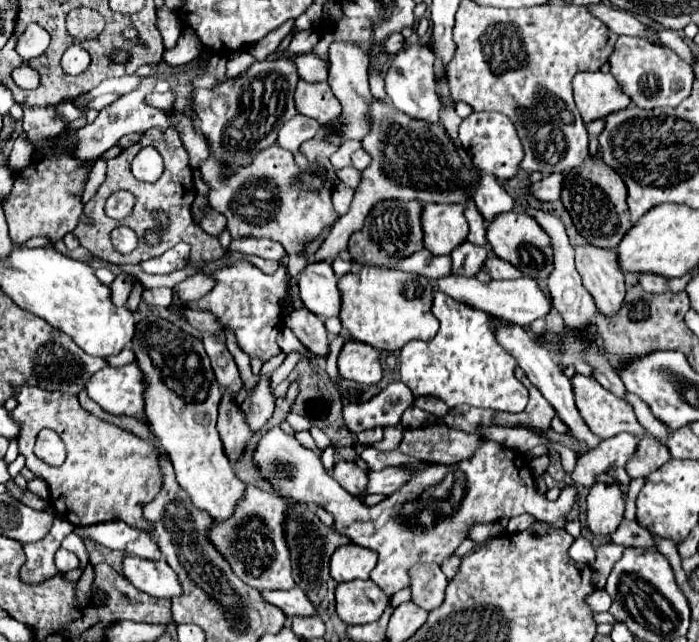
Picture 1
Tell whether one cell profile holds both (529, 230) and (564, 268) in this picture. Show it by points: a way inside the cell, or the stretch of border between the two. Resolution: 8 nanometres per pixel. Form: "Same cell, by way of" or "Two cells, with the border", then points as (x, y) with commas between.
Two cells, with the border (518, 209), (537, 221), (541, 229), (550, 237), (553, 250), (553, 270), (546, 280)

